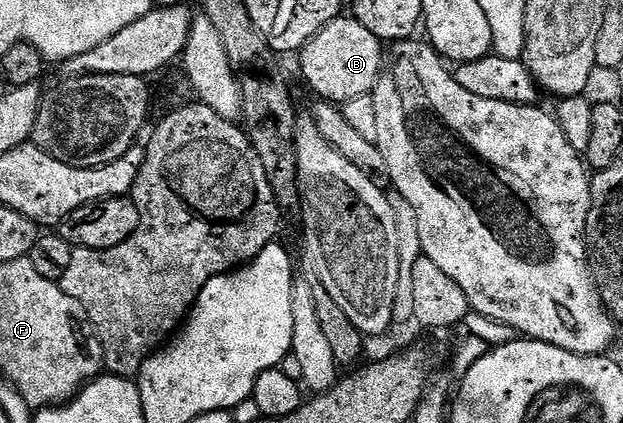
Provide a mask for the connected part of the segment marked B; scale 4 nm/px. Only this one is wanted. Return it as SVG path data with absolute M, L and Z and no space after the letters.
M338 16L299 51L301 74L318 99L344 104L364 94L372 95L387 62L386 51L381 49L382 41L354 17Z

